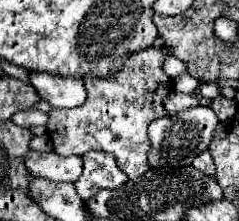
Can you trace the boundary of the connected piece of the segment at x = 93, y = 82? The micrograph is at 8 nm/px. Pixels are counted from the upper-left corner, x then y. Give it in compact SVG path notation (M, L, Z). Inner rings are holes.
M150 47L142 53L136 53L126 61L126 69L112 79L94 79L84 77L84 85L88 91L88 99L82 107L76 109L52 109L48 135L58 155L78 155L82 157L88 151L106 151L112 153L128 173L130 179L140 177L148 165L150 141L148 141L148 125L168 115L164 101L172 91L172 79L162 69L162 63L172 55L170 47Z

